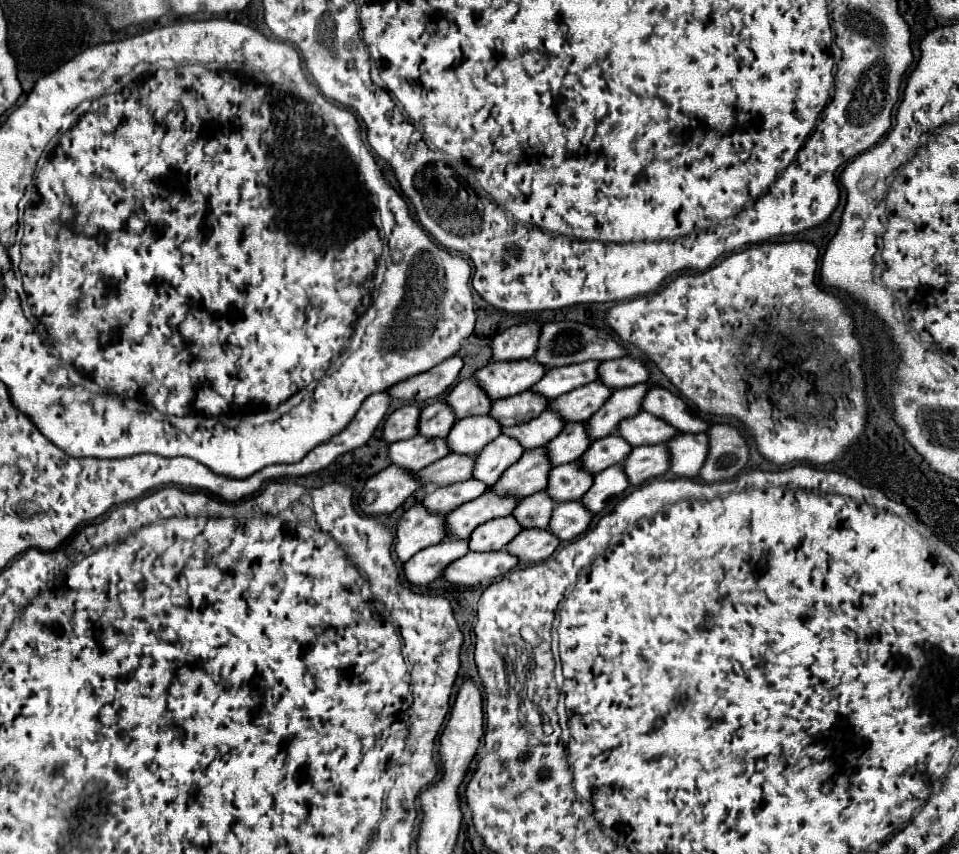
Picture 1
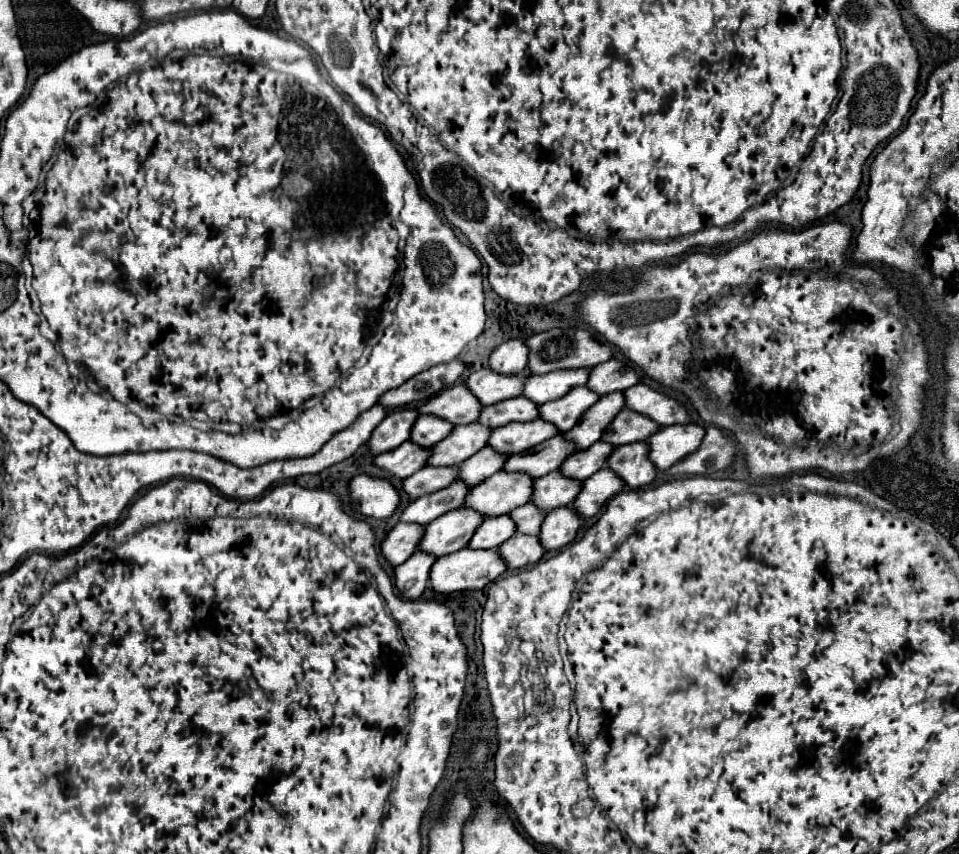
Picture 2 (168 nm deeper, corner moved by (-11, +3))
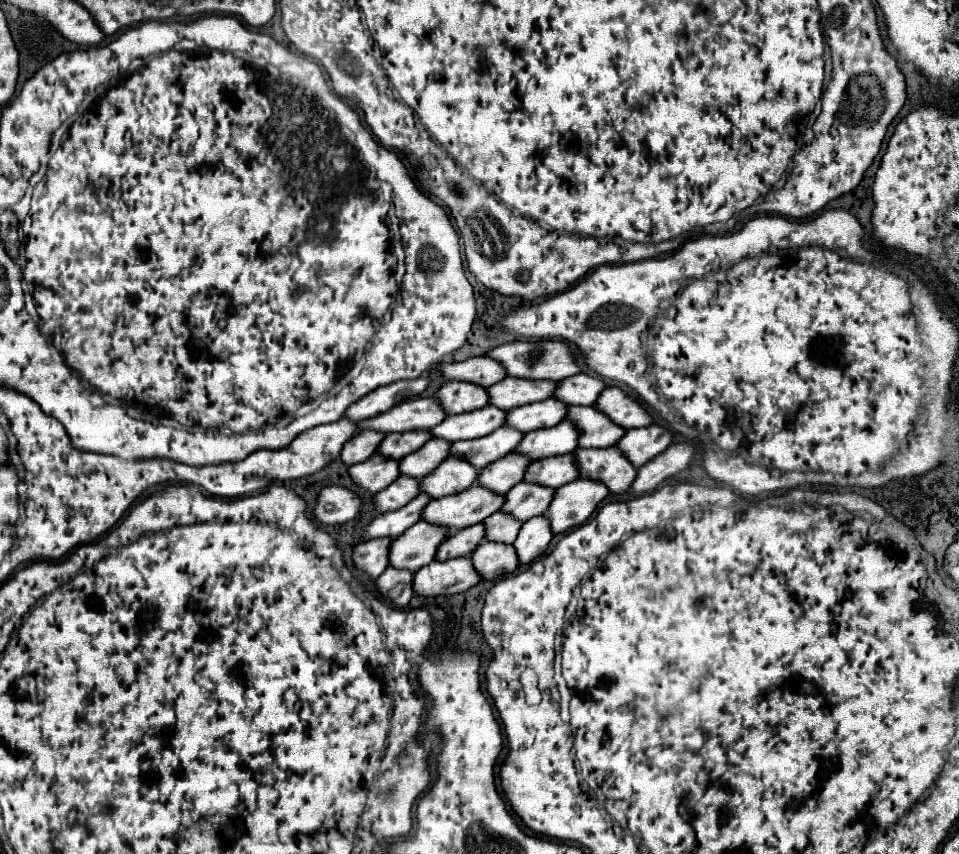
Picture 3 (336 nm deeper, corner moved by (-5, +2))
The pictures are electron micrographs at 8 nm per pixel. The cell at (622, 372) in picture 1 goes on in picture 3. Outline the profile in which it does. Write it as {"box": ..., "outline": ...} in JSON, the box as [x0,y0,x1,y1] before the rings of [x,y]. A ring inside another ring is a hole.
{"box":[554,373,606,405],"outline":[[[578,373],[560,381],[554,397],[562,399],[568,405],[594,405],[604,389],[606,383],[600,377]]]}

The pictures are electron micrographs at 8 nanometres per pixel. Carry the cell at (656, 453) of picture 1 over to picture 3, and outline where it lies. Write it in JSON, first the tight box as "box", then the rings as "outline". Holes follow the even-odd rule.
{"box":[576,447,636,493],"outline":[[[618,447],[608,449],[576,449],[580,477],[602,481],[612,493],[626,493],[634,479],[636,469]]]}

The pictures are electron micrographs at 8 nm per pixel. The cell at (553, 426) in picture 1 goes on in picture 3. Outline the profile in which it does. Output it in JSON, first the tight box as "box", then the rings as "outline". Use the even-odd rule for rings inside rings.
{"box":[452,427,524,469],"outline":[[[500,427],[500,431],[494,431],[492,435],[486,435],[480,439],[456,441],[452,445],[452,455],[472,461],[476,469],[482,469],[488,463],[512,453],[522,439],[524,439],[522,431],[514,427]]]}

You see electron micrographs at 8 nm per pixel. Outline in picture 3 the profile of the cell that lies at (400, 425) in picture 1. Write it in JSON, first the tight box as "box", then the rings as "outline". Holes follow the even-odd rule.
{"box":[340,429,384,467],"outline":[[[366,429],[366,431],[354,435],[354,439],[344,445],[340,457],[348,467],[354,463],[362,463],[378,451],[382,441],[384,441],[384,433],[374,431],[374,429]]]}

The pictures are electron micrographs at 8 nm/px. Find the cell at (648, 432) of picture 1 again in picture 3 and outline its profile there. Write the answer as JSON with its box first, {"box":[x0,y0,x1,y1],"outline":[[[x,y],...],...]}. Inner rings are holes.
{"box":[566,407,626,447],"outline":[[[568,407],[566,419],[576,419],[580,427],[580,447],[612,447],[626,435],[624,427],[612,423],[612,419],[596,407]]]}

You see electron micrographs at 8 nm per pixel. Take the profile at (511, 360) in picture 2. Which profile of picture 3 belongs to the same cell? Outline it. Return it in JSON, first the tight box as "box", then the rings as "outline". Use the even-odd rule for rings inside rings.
{"box":[440,355,506,389],"outline":[[[488,355],[470,357],[462,363],[442,363],[440,371],[446,379],[470,381],[470,383],[478,383],[486,389],[506,377],[504,365],[496,359],[490,359]]]}

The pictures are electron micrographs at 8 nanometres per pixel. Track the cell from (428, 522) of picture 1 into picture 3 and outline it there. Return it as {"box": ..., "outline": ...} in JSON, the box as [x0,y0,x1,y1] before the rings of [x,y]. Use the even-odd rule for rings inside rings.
{"box":[354,537,394,579],"outline":[[[378,537],[378,539],[368,539],[364,543],[358,543],[354,549],[356,567],[376,579],[388,567],[388,555],[390,555],[392,541],[394,539]]]}

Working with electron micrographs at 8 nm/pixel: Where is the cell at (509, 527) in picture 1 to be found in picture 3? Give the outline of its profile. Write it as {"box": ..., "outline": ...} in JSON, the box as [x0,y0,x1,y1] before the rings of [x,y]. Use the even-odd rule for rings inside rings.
{"box":[436,525,484,559],"outline":[[[472,525],[464,531],[458,531],[456,535],[450,535],[446,539],[444,545],[440,545],[438,557],[436,559],[452,559],[452,557],[464,557],[464,555],[472,555],[474,549],[480,545],[480,541],[484,539],[484,525]]]}

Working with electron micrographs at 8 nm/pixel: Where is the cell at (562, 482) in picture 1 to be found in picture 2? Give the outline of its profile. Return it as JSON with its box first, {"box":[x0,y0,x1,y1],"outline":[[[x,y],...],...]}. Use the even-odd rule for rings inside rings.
{"box":[532,472,582,512],"outline":[[[552,472],[542,478],[536,478],[532,488],[532,504],[536,504],[542,512],[550,512],[554,508],[570,506],[582,486],[580,482],[572,482],[562,474]]]}

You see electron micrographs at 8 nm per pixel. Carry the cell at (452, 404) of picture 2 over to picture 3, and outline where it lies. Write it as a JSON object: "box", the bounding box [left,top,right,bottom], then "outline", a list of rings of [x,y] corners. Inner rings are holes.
{"box":[360,397,446,433],"outline":[[[418,397],[408,399],[384,415],[376,415],[368,421],[360,421],[360,429],[376,429],[382,433],[392,431],[414,431],[414,429],[430,429],[440,425],[446,419],[444,409],[436,397]]]}

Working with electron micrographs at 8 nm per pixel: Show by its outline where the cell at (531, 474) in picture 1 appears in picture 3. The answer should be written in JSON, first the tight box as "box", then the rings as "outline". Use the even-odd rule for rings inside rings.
{"box":[424,483,504,531],"outline":[[[476,483],[462,493],[432,499],[432,503],[424,509],[424,521],[444,525],[450,531],[460,531],[464,527],[482,523],[492,513],[500,511],[504,501],[504,495]]]}

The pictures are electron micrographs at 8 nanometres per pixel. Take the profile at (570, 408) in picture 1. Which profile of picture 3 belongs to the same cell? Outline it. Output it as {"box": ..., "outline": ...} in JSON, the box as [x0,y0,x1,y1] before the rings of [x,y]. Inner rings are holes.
{"box":[506,397,568,433],"outline":[[[552,397],[552,399],[532,403],[532,405],[510,409],[506,425],[528,433],[534,429],[546,429],[546,427],[554,427],[562,423],[562,419],[566,419],[566,413],[568,413],[568,405]]]}

